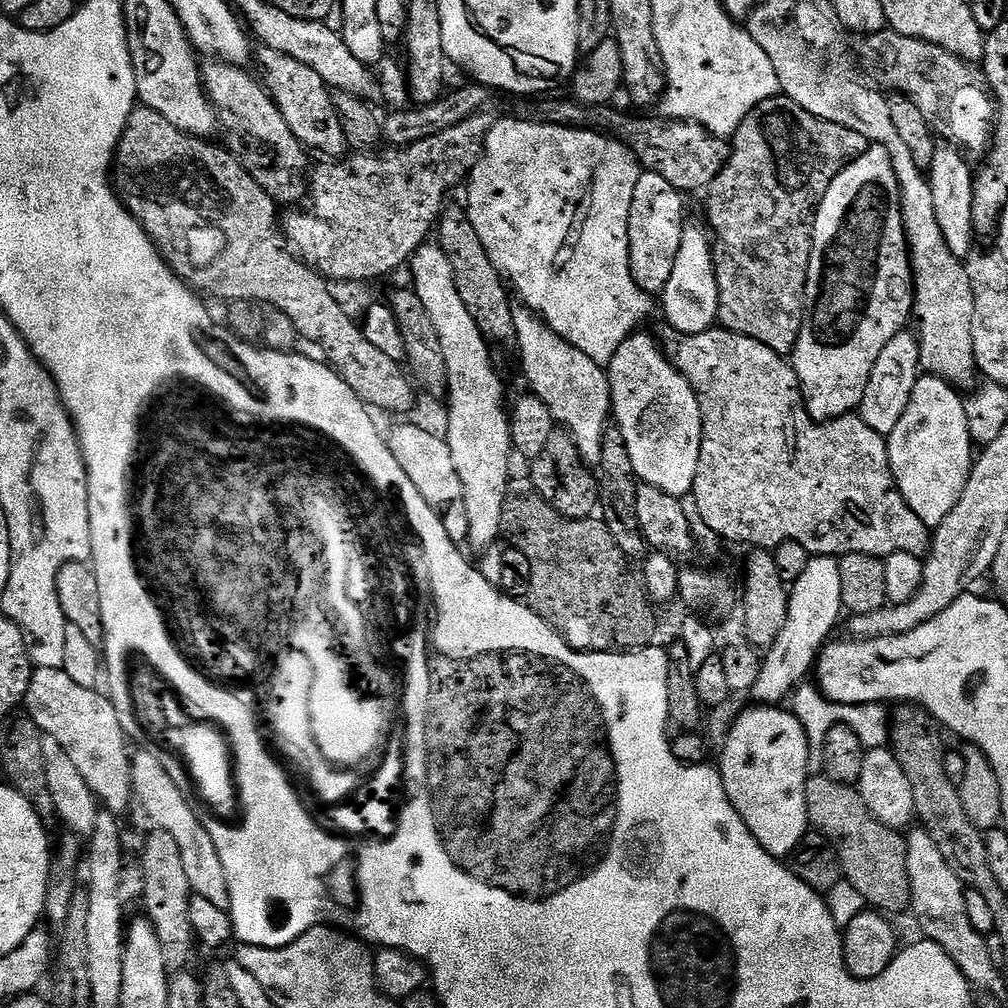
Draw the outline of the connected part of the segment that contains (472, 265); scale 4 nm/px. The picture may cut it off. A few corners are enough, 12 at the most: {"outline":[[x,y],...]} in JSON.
{"outline":[[449,203],[438,243],[489,341],[515,341],[510,288],[467,211]]}

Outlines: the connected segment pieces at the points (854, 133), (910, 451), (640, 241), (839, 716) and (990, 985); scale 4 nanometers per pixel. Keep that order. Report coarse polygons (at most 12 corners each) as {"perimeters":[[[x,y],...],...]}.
{"perimeters":[[[783,94],[706,189],[719,327],[796,349],[812,222],[868,140]],[[917,379],[886,437],[902,498],[934,530],[972,473],[965,397]],[[641,171],[630,202],[630,270],[660,294],[686,223],[685,197]],[[815,683],[790,697],[808,739],[809,775],[824,770],[826,734],[850,726],[867,750],[890,740],[882,704],[835,704]],[[925,828],[906,839],[910,912],[988,994],[1004,988],[966,886]]]}

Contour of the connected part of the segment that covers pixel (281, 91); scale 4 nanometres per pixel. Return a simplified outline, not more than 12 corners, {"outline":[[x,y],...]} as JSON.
{"outline":[[261,47],[262,83],[305,149],[348,143],[326,81]]}

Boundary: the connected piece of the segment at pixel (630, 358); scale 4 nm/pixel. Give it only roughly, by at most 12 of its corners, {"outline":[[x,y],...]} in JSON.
{"outline":[[651,335],[607,365],[637,477],[671,496],[698,474],[702,414]]}

